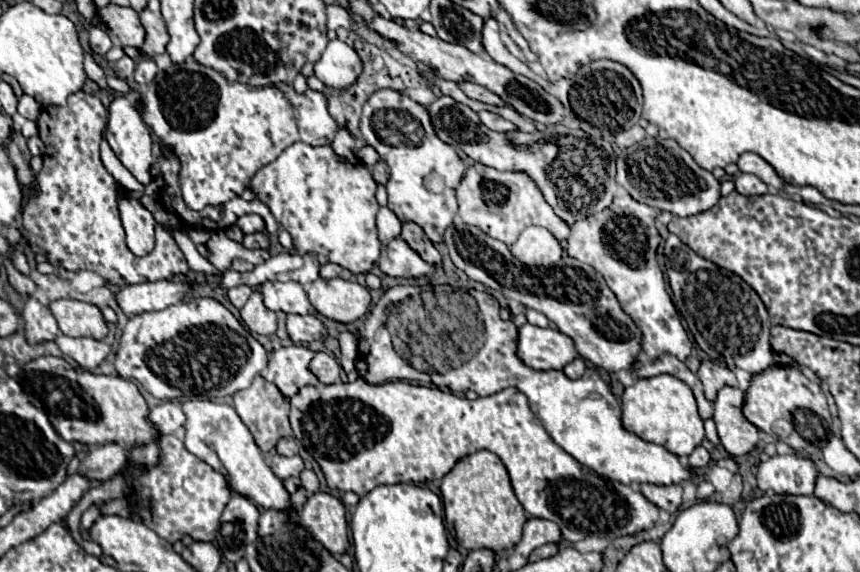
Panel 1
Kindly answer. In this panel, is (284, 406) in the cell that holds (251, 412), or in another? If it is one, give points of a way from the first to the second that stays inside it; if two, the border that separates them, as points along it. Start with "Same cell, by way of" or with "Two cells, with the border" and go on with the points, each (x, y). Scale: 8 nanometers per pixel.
Same cell, by way of (268, 407)

